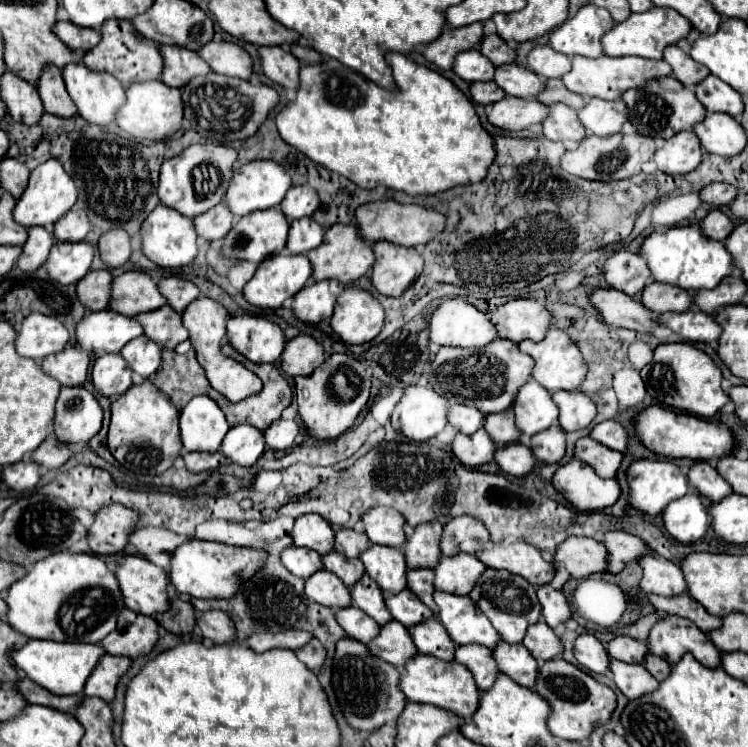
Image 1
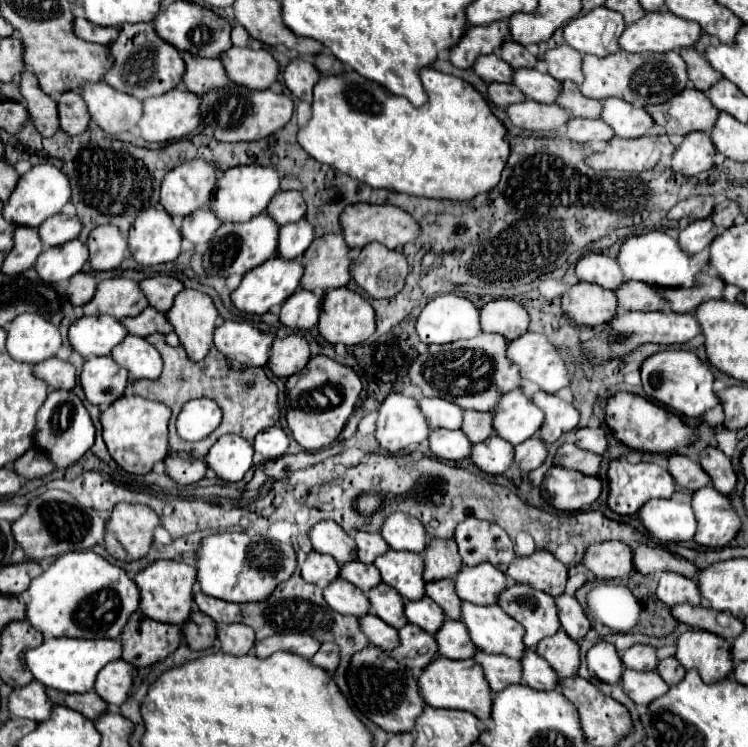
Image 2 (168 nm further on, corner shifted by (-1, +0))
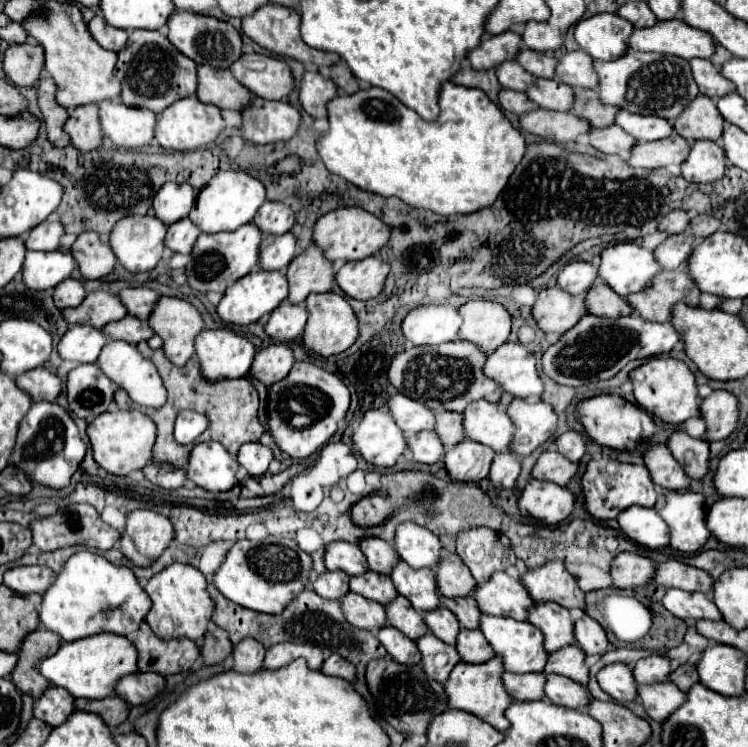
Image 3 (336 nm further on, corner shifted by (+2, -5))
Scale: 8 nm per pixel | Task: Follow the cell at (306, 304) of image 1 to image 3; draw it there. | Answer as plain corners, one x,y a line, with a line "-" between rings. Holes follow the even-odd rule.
281,303
277,311
271,313
269,321
265,323
265,333
277,341
293,341
303,333
307,323
307,309
305,305
291,305

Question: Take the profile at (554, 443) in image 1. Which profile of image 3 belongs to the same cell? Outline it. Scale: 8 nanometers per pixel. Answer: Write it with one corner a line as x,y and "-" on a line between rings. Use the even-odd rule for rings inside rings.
511,451
497,453
493,457
493,463
491,463
489,481
497,489
513,489
519,471
521,471
521,465
519,465
519,457
517,455
511,455

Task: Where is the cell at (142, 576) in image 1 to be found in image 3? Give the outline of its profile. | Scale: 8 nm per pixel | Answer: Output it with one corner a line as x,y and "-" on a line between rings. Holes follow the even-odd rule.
173,563
165,567
161,573
153,575
145,591
153,601
153,607
145,617
145,621
149,623
149,627
157,637
161,639
187,637
191,641
197,641
207,633
207,625
215,611
215,601
207,591
205,575
197,567
187,563

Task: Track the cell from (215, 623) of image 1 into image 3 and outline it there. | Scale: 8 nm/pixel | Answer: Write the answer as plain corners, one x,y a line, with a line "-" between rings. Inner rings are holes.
243,639
241,643
235,645
233,659
235,659
235,665
233,665
235,671
255,673
255,671
259,671
263,667
265,647
255,639

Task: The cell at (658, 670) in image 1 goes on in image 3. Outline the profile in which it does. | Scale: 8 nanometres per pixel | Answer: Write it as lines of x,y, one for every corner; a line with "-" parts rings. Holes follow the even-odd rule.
687,663
687,665
681,665
679,669
675,669
669,677
681,691
689,691
697,681
699,681
699,673
697,673
697,667

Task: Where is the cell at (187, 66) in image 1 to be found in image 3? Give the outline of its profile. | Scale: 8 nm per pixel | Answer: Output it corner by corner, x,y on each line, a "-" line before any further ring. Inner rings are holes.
199,65
199,87
197,99
203,103
211,103
219,109
243,111
245,105
253,99
251,91
247,91
229,69
213,69
209,65

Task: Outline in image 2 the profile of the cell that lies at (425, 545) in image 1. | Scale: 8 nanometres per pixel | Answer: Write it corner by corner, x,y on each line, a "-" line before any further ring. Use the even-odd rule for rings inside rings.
430,538
424,556
424,580
440,580
454,576
462,566
454,538

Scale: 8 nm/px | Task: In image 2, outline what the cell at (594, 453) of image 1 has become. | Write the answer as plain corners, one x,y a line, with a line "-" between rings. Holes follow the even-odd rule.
562,444
558,448
558,454
554,458
554,464
562,466
562,468
572,468
572,470
580,470
584,474
592,474
598,476
600,464
602,464
602,456
590,452
590,450
580,450
574,444

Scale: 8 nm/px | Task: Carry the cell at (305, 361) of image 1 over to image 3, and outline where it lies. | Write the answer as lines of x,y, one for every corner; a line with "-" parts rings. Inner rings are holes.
275,343
257,351
249,375
269,387
279,379
285,379
291,365
293,365
291,349
283,343

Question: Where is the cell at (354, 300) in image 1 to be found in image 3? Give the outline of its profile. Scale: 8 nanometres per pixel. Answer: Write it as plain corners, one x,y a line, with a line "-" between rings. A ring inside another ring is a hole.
311,293
305,299
305,307
309,313
305,333
303,333
303,345
311,349
313,353
319,353
323,357
343,353
349,349
357,339
357,317
353,315
353,309
349,303
337,295
337,293

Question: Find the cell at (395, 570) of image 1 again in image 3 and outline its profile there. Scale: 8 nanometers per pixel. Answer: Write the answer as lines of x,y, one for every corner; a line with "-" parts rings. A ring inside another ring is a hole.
399,561
391,573
391,579
401,595
405,595
419,611
433,611
441,605
439,589
433,569
411,569

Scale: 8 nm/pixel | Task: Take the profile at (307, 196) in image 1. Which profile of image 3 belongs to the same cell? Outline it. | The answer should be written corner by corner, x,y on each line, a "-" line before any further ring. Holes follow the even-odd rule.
265,201
253,223
263,231
263,233
269,233
269,235
283,235
287,233
293,223
295,223
295,217
293,217
293,211
289,207
285,207
283,203
273,203
273,201

